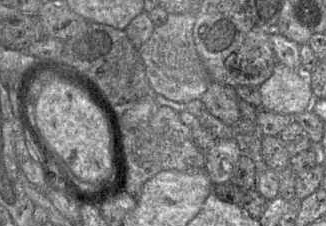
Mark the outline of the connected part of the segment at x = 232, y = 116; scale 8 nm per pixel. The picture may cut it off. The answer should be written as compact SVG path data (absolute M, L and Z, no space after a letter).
M211 82L201 96L206 110L228 126L233 126L240 118L238 96L235 87Z

